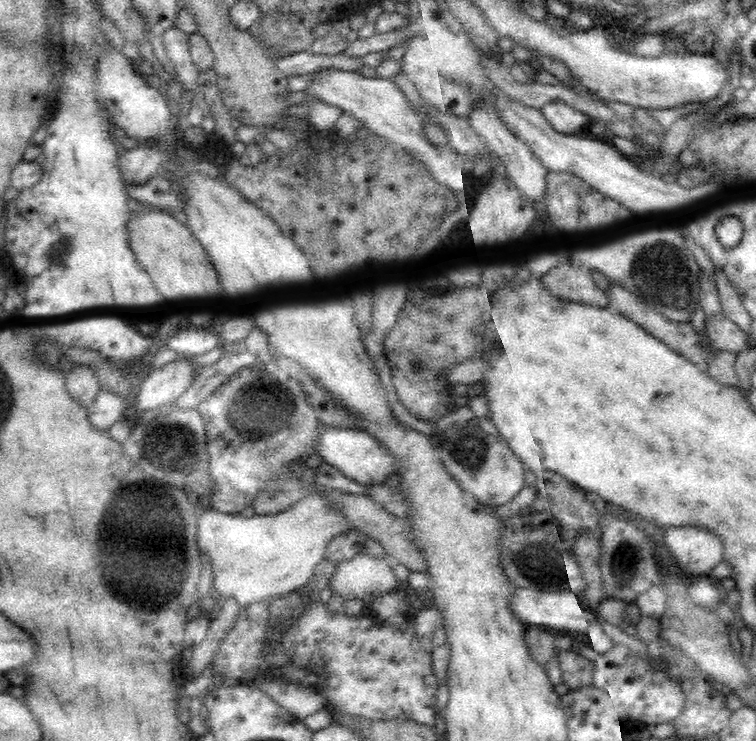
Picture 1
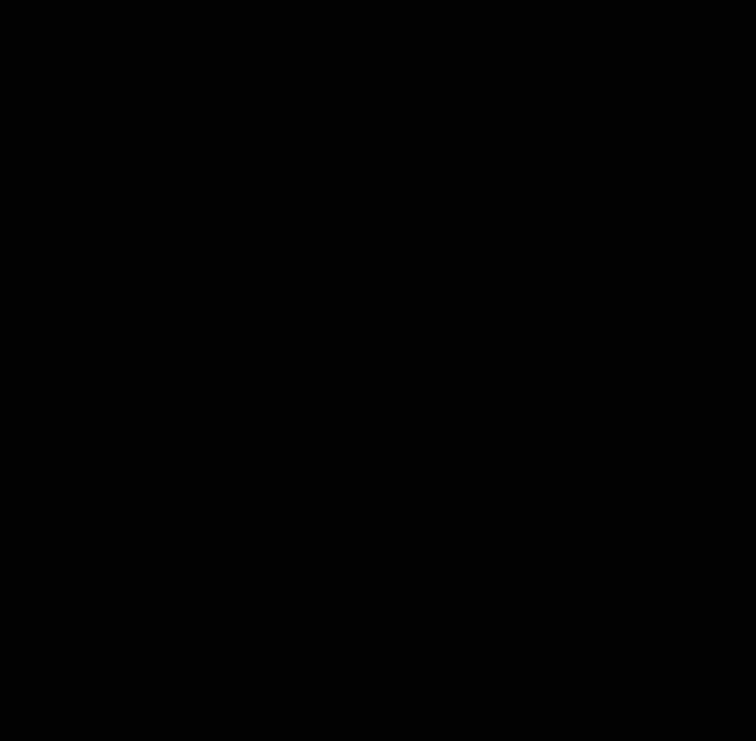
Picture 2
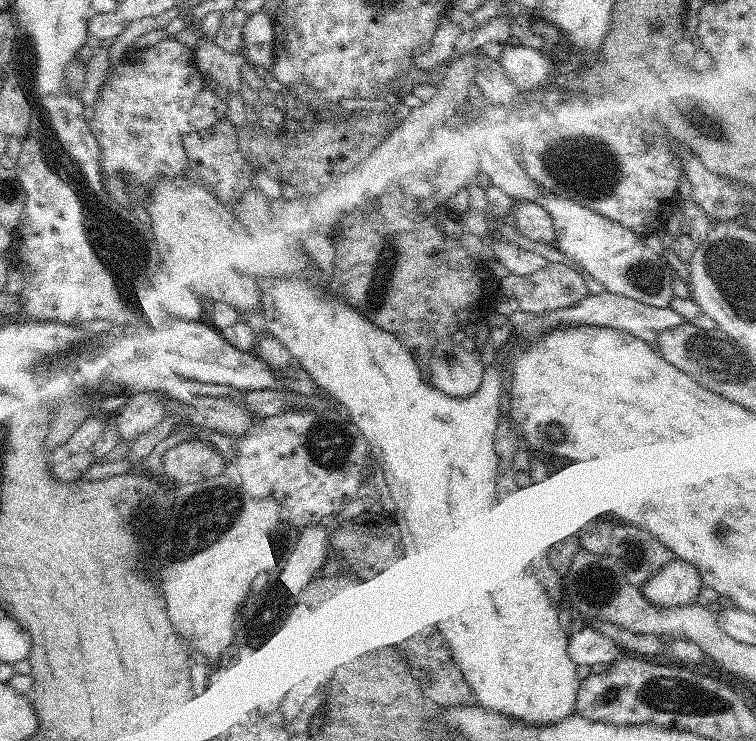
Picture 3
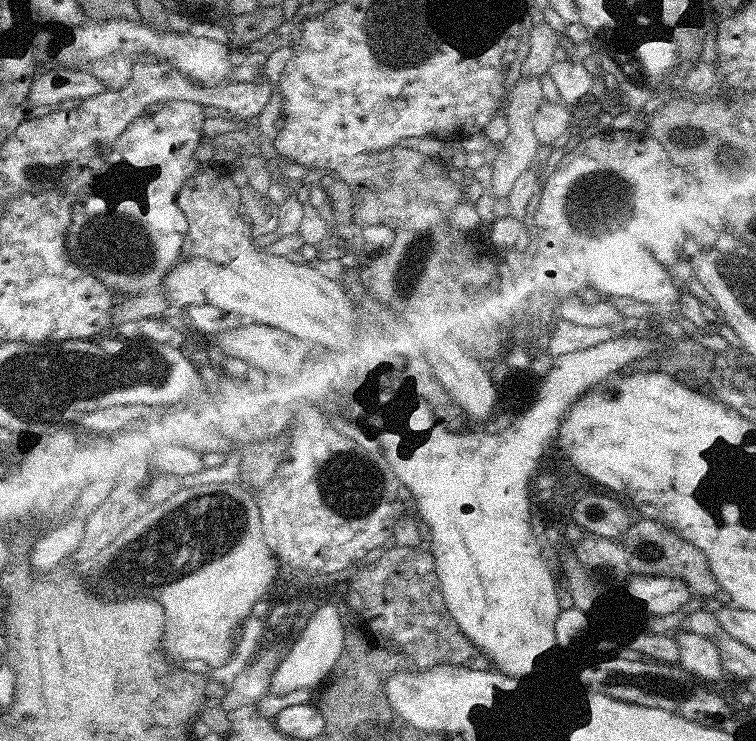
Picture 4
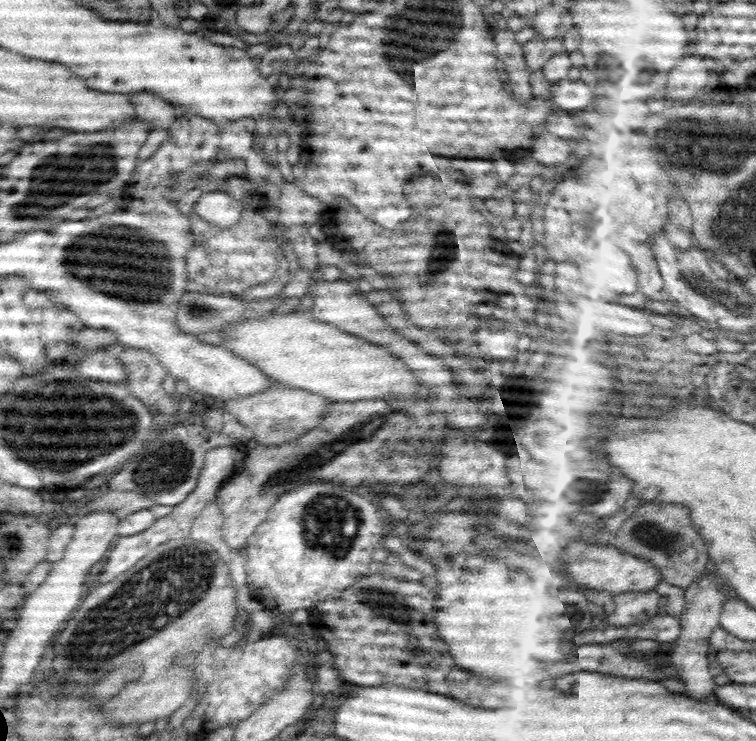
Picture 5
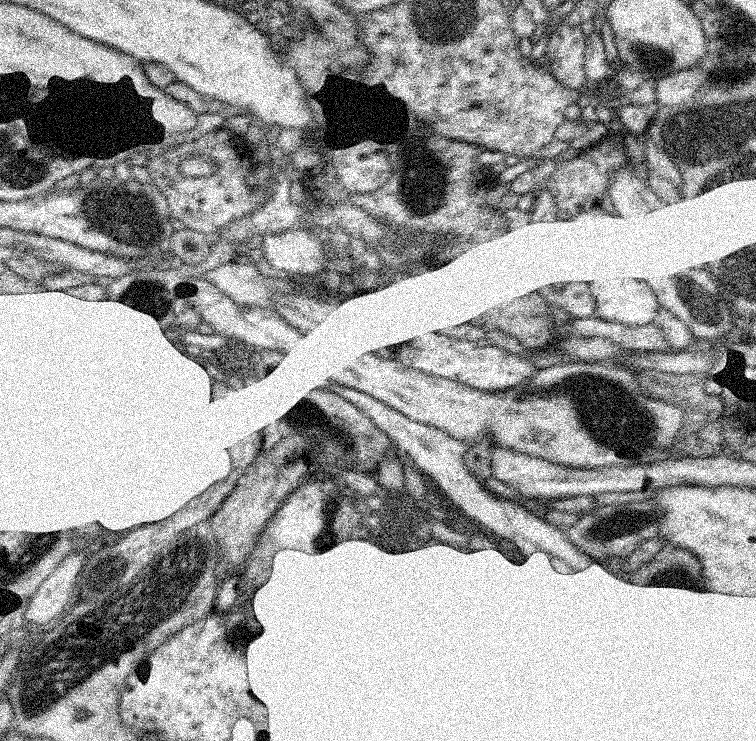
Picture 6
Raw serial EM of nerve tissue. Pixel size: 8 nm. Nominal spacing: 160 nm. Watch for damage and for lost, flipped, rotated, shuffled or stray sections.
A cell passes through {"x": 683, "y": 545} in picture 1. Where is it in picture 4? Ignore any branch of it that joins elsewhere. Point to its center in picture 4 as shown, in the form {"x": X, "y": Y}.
{"x": 656, "y": 596}

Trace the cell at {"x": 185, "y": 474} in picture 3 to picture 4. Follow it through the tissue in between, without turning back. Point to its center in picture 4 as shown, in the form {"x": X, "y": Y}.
{"x": 180, "y": 462}

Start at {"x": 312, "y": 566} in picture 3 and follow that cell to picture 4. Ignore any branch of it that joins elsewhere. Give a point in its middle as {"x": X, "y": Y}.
{"x": 313, "y": 657}

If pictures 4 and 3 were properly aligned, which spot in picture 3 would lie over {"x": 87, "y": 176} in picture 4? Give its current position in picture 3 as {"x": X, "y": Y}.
{"x": 86, "y": 120}

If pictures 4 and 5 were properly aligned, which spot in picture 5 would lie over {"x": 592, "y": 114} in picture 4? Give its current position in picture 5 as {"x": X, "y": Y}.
{"x": 584, "y": 129}

